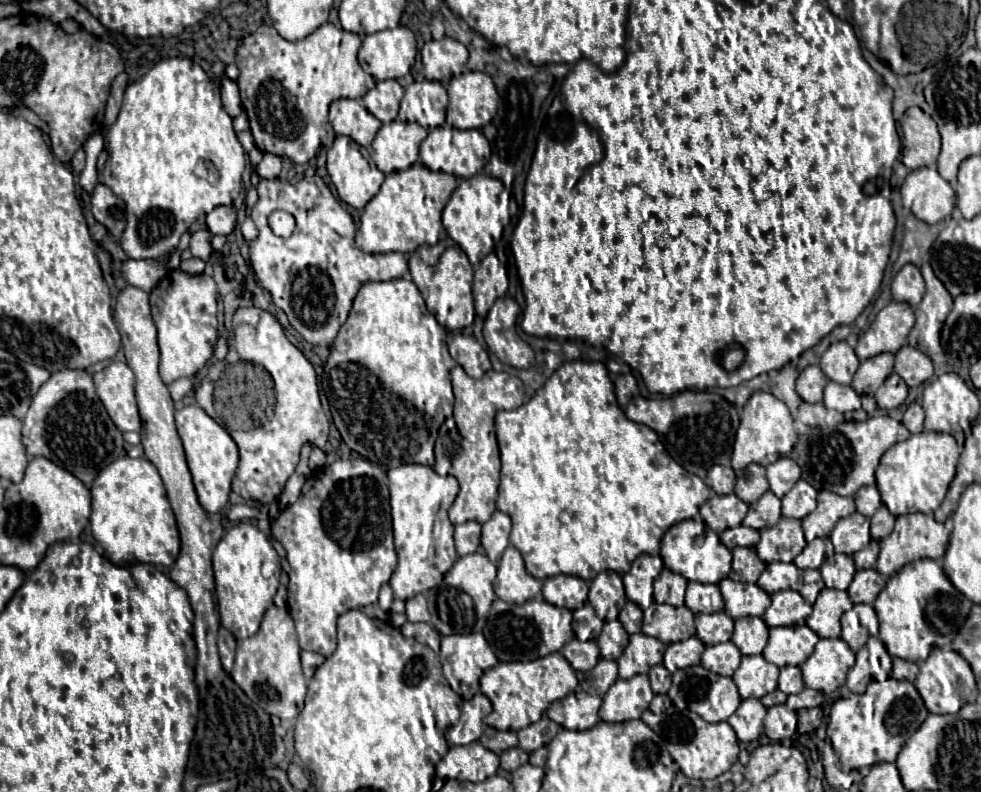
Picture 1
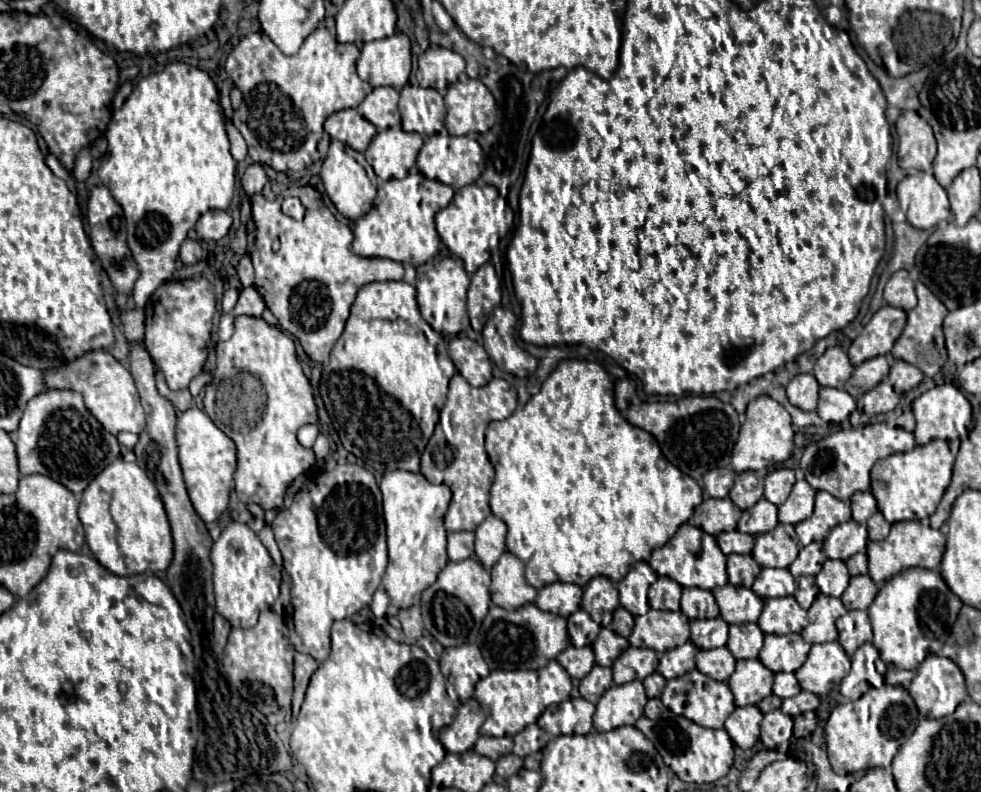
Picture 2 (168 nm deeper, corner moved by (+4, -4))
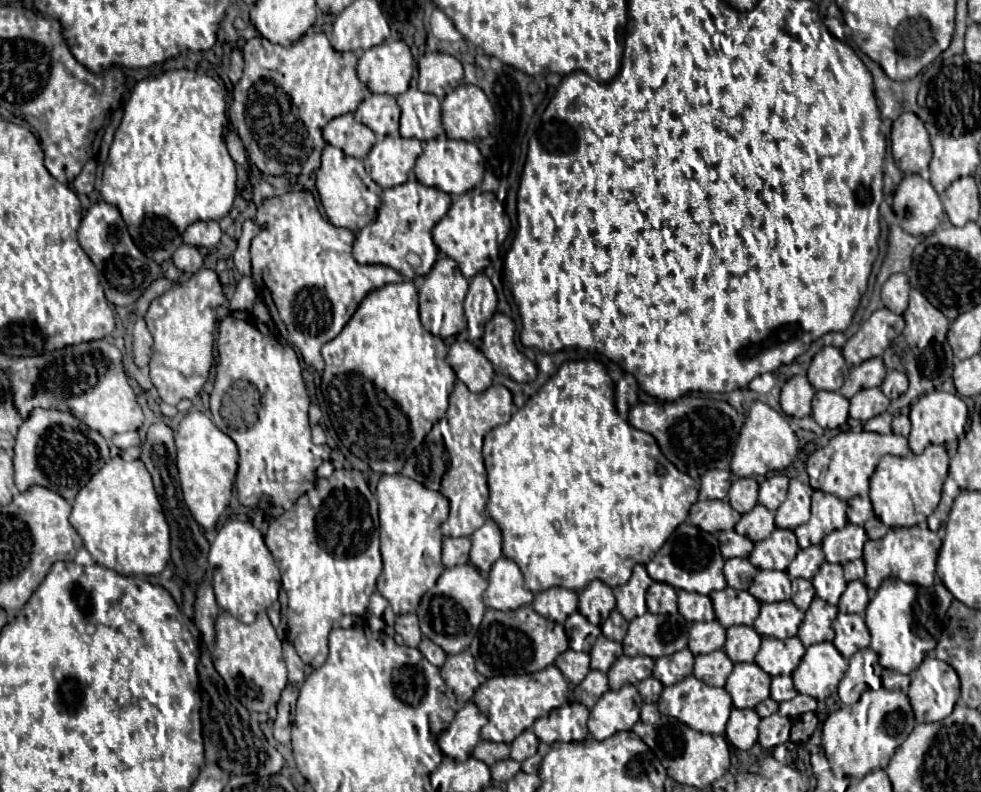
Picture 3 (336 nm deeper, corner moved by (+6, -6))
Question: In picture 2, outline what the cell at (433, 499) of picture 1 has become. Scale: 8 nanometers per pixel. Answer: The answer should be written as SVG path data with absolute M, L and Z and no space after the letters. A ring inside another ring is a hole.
M388 471L384 473L380 481L380 491L384 495L384 521L386 521L386 537L388 537L388 567L382 577L382 585L386 593L390 595L390 601L394 607L404 609L410 605L420 603L420 595L424 589L428 589L438 573L444 569L448 563L446 557L446 529L444 529L444 513L450 503L450 489L442 485L430 483L424 475L420 473L410 473L410 471Z

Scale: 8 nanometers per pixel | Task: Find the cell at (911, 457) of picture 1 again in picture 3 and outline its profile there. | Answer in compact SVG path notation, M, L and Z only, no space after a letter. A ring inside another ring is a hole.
M928 445L924 453L910 457L884 455L870 479L870 501L876 517L886 527L912 527L936 509L948 475L948 453L942 445Z

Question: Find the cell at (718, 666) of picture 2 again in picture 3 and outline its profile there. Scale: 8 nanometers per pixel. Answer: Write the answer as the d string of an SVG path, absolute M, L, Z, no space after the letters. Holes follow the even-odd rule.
M718 649L706 655L696 655L694 659L694 675L714 687L722 687L728 679L728 675L732 673L734 663L730 661L730 657Z

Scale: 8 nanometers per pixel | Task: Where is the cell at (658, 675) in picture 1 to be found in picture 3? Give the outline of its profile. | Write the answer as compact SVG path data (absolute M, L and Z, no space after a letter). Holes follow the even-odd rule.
M648 677L648 679L638 683L638 693L642 695L644 703L656 703L660 693L662 693L662 689L664 689L664 685L660 681L656 681L654 677Z

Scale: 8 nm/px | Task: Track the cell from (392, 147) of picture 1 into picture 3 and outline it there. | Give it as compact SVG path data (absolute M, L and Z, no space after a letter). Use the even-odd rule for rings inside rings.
M384 137L378 141L364 159L368 175L382 187L402 185L414 167L422 143L418 139L404 137Z

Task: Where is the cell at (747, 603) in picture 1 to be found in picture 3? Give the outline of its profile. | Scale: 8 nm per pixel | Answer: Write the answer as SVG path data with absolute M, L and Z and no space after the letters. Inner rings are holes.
M726 587L722 591L712 591L710 599L714 603L716 619L722 623L722 627L752 625L758 617L760 603L748 591Z

